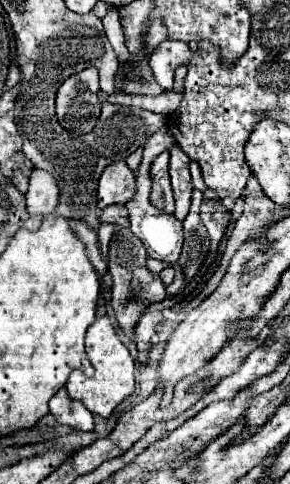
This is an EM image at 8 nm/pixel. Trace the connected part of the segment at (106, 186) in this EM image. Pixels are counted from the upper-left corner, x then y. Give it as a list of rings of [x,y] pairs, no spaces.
[[[124,161],[108,165],[100,177],[98,185],[98,207],[126,205],[134,197],[134,173]]]

